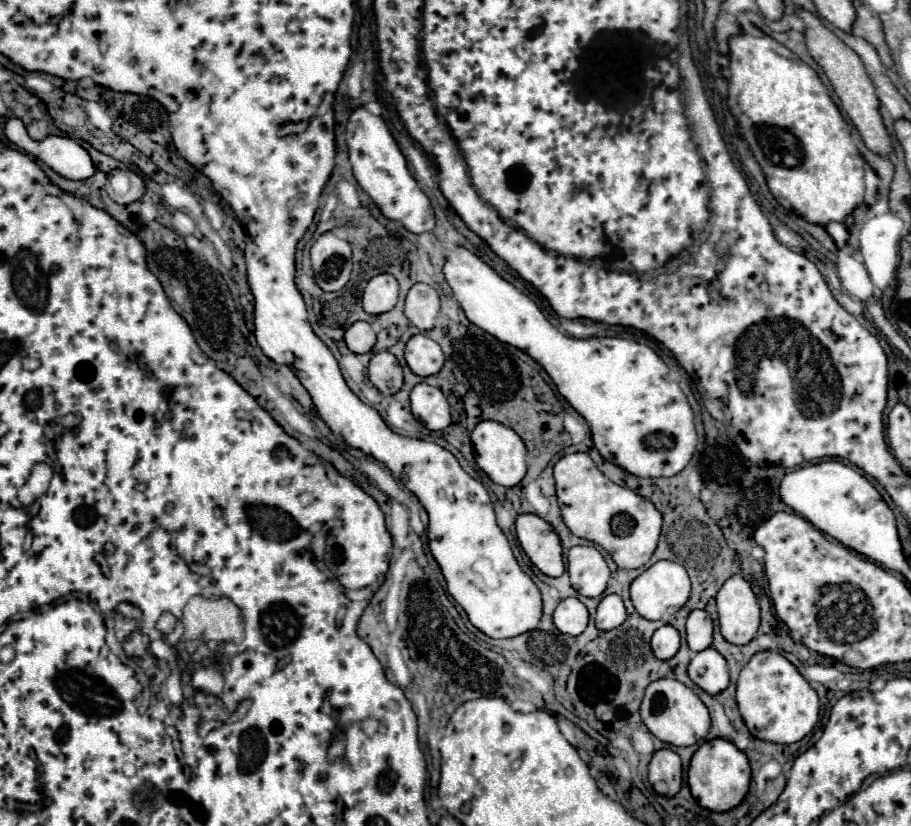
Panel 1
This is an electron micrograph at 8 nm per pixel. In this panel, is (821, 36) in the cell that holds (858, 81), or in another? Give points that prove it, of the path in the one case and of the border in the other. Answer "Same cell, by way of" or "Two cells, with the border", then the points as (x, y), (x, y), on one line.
Same cell, by way of (845, 65)

